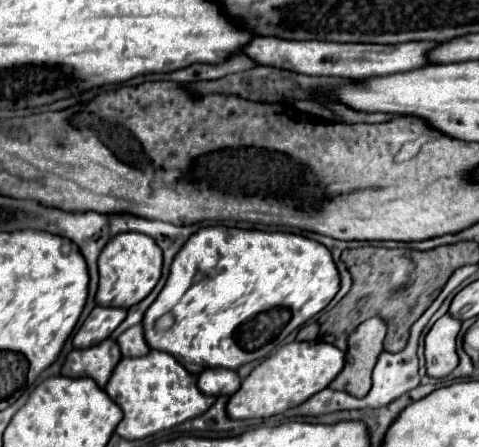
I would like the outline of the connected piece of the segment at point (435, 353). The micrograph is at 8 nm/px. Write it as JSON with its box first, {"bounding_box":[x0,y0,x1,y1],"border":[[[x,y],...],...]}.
{"bounding_box":[425,315,461,377],"border":[[[443,315],[425,337],[425,357],[427,357],[427,375],[429,377],[447,377],[459,363],[455,353],[455,339],[461,329],[461,321]]]}

